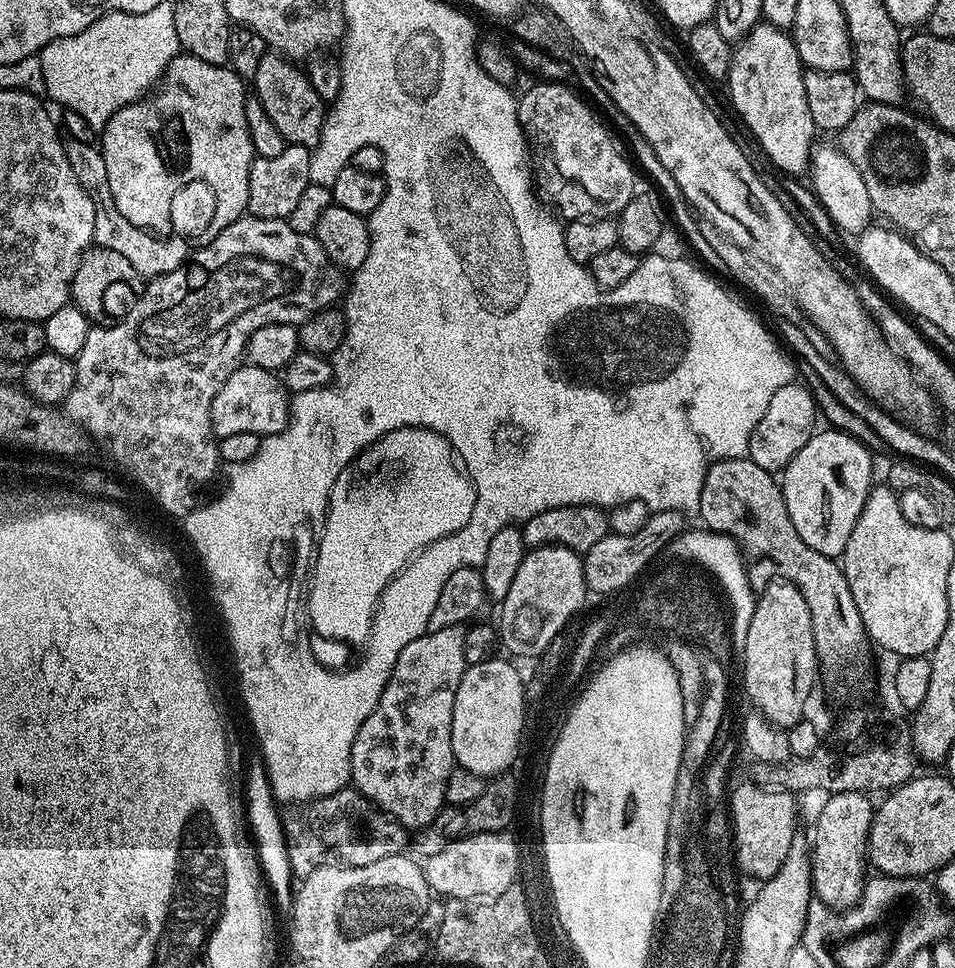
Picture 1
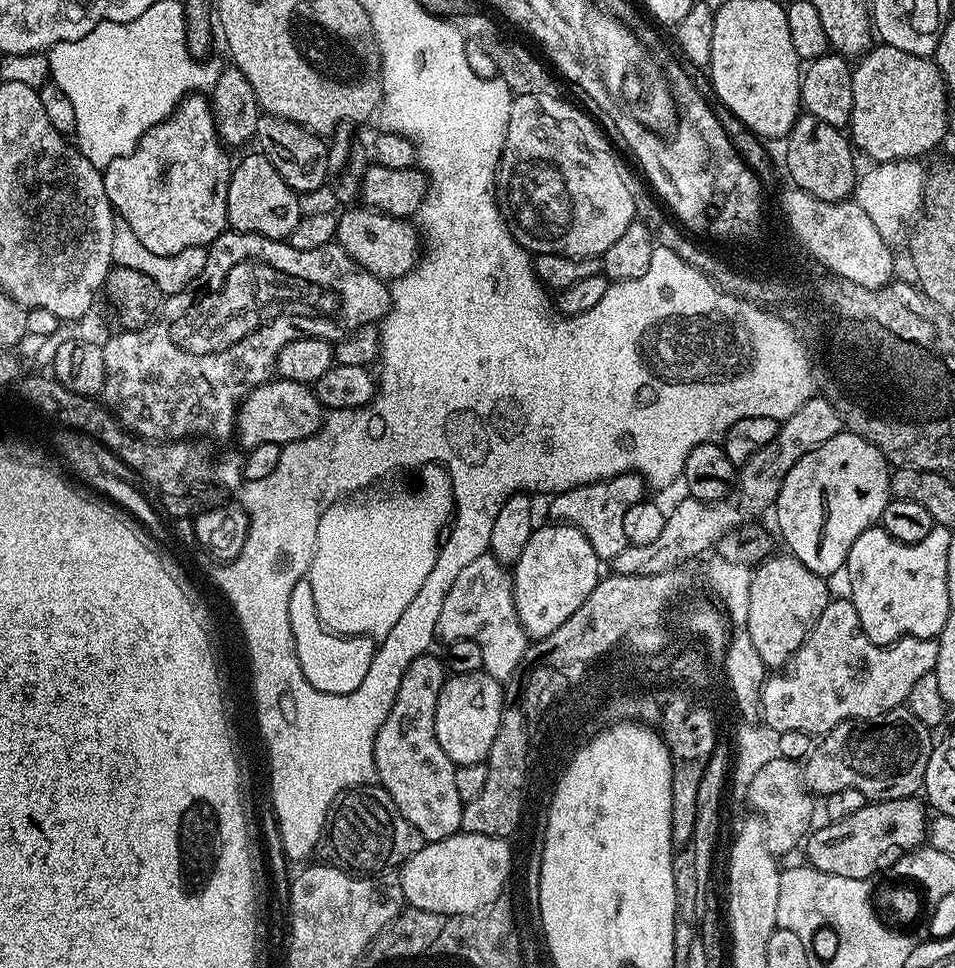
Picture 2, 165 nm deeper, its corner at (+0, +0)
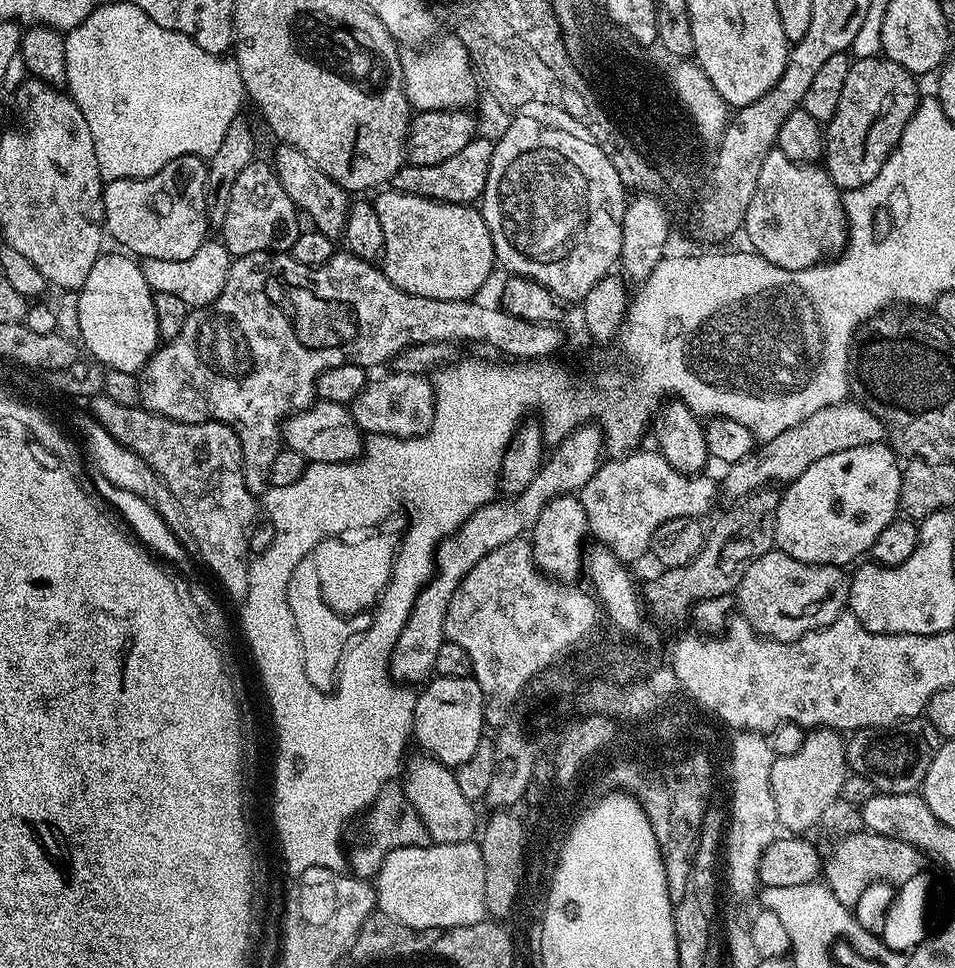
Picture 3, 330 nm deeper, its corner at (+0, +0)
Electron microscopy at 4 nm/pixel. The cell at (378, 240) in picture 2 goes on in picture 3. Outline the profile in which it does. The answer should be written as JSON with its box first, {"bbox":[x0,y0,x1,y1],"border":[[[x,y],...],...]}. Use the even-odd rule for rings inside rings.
{"bbox":[374,190,497,300],"border":[[[395,190],[377,191],[374,203],[378,222],[382,222],[384,239],[382,271],[386,274],[386,278],[390,278],[390,282],[394,282],[394,286],[398,286],[398,290],[406,290],[406,294],[422,298],[471,300],[479,293],[481,286],[489,283],[488,275],[492,272],[492,264],[494,268],[497,263],[497,258],[492,245],[492,235],[479,207],[447,204],[441,200],[431,200],[425,196],[415,196]]]}

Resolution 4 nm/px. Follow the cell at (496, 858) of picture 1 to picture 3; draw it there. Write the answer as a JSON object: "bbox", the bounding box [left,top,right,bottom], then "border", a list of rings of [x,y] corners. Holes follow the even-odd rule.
{"bbox":[374,843,484,930],"border":[[[479,843],[428,844],[425,848],[399,848],[384,859],[374,877],[376,908],[408,928],[447,930],[475,924],[483,908],[484,868]]]}

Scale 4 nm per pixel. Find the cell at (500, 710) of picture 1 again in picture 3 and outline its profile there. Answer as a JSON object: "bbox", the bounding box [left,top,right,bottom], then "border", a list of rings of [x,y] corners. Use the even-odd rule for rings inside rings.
{"bbox":[412,676,486,765],"border":[[[436,676],[429,679],[419,689],[414,706],[414,722],[412,723],[415,743],[420,743],[425,753],[438,762],[447,765],[458,765],[465,761],[468,753],[478,748],[478,742],[485,739],[486,727],[484,724],[484,695],[478,682],[472,676],[466,678],[446,678]]]}

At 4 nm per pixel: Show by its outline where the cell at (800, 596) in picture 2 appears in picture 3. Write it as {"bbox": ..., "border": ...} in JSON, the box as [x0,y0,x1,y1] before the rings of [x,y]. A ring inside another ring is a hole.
{"bbox":[734,550,849,642],"border":[[[773,550],[762,554],[758,562],[750,562],[750,570],[742,574],[742,582],[734,596],[738,601],[739,615],[750,622],[756,633],[767,636],[770,640],[791,642],[802,638],[807,632],[816,632],[820,628],[825,628],[847,609],[849,579],[849,573],[843,567],[834,564],[798,562],[798,558],[790,558],[784,552]]]}

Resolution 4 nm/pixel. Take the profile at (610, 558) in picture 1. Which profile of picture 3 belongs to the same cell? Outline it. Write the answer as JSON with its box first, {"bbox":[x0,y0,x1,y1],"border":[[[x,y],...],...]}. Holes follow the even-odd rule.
{"bbox":[722,402,885,498],"border":[[[855,402],[831,404],[805,420],[797,420],[794,426],[784,428],[778,438],[764,440],[742,462],[731,465],[722,480],[722,492],[731,498],[749,496],[759,488],[775,485],[775,480],[791,482],[798,479],[807,468],[814,466],[818,458],[826,458],[826,454],[838,454],[838,450],[854,450],[854,446],[878,444],[885,439],[884,423],[870,410],[866,410]]]}

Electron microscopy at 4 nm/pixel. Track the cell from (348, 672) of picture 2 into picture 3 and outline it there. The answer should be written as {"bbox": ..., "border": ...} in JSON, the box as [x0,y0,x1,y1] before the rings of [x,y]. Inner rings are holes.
{"bbox":[287,555,372,693],"border":[[[313,555],[302,558],[298,565],[294,566],[287,587],[287,604],[294,617],[299,641],[302,642],[303,665],[306,669],[307,681],[320,692],[328,693],[337,682],[339,669],[351,641],[351,634],[363,633],[364,629],[370,627],[372,615],[369,611],[360,612],[346,619],[329,607],[321,594],[317,562]]]}

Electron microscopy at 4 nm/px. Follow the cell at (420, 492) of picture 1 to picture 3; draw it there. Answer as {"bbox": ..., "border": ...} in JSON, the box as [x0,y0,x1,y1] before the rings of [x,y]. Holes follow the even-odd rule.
{"bbox":[315,536,397,618],"border":[[[368,536],[347,544],[344,538],[324,540],[315,550],[318,581],[325,602],[335,612],[347,618],[360,612],[367,612],[379,601],[384,587],[392,573],[392,558],[397,545],[388,536]]]}

